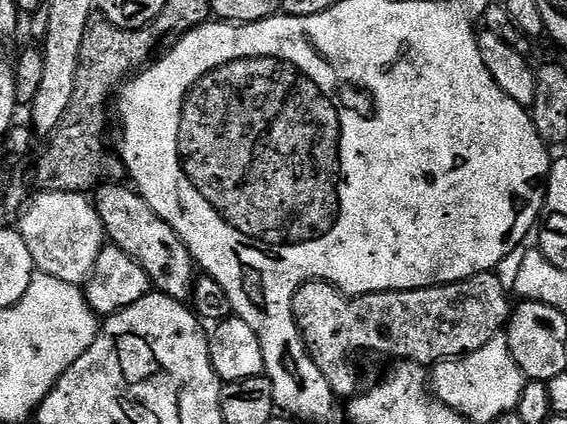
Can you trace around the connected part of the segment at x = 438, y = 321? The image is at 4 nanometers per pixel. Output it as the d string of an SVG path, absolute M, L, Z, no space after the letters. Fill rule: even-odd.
M497 271L481 272L476 274L471 280L462 280L459 284L439 284L437 288L413 288L407 292L372 292L359 295L357 298L347 298L333 284L320 280L309 280L307 284L301 284L298 287L298 293L294 295L294 317L298 323L298 331L302 333L302 338L306 341L306 346L310 349L314 360L320 366L324 378L328 378L328 386L333 390L335 397L343 398L342 396L346 396L345 398L350 398L356 392L354 387L358 384L358 368L356 365L350 364L350 352L346 349L346 344L350 348L363 348L366 352L395 352L398 358L406 362L449 360L456 356L472 354L476 350L480 350L480 346L488 346L488 342L492 342L492 338L499 335L500 330L505 329L506 321L510 319L512 311L511 293L508 291L507 285L506 288L502 285L502 280L498 275Z

